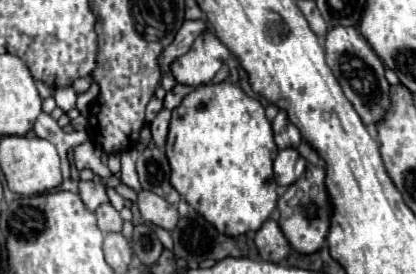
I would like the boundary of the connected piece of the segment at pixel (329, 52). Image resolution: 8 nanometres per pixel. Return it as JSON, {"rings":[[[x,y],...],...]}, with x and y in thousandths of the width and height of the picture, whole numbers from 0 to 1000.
{"rings":[[[798,99],[779,135],[779,179],[784,179],[784,230],[798,252],[803,281],[827,325],[827,347],[861,405],[865,434],[889,456],[909,449],[918,434],[928,391],[938,383],[933,361],[933,296],[923,281],[923,230],[909,215],[909,201],[894,186],[894,172],[880,157],[880,142],[856,113],[856,99]]]}

